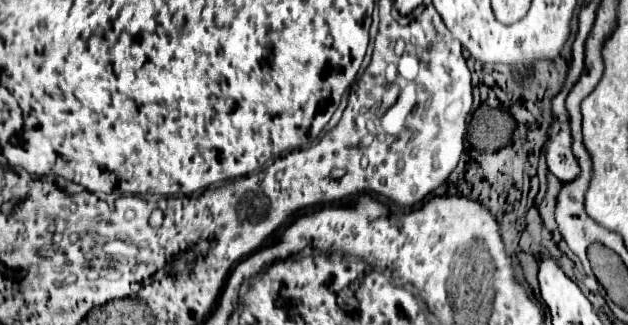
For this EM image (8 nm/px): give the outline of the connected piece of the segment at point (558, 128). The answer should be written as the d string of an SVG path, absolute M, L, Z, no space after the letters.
M575 58L571 60L563 90L553 100L555 118L549 130L551 142L547 150L547 164L549 164L549 172L553 172L561 182L573 182L579 176L579 164L575 162L575 156L571 156L571 130L569 130L569 118L565 108L565 98L571 92L573 82L575 82Z

